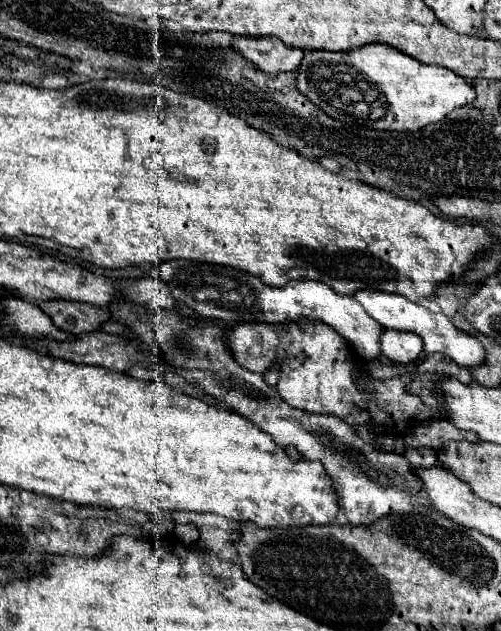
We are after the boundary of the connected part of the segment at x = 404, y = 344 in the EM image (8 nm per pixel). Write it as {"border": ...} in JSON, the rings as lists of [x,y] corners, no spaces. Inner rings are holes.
{"border":[[[385,329],[379,337],[379,347],[381,355],[391,359],[393,363],[411,363],[419,359],[423,351],[423,341],[415,333]]]}

